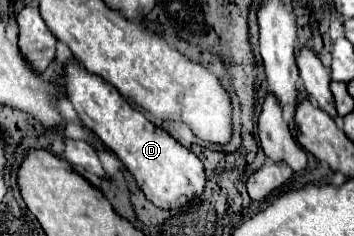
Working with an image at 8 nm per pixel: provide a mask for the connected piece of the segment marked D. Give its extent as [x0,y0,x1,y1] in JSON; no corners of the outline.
[64,60,206,208]

